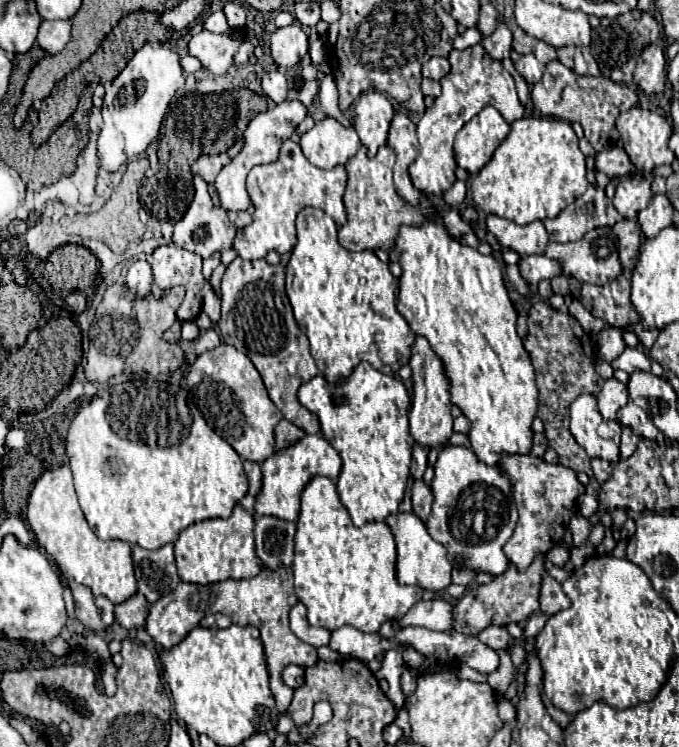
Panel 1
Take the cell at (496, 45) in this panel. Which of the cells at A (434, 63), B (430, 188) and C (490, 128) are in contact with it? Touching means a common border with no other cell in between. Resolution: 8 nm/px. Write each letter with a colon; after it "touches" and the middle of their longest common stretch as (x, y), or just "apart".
A: apart
B: touches (489, 54)
C: apart

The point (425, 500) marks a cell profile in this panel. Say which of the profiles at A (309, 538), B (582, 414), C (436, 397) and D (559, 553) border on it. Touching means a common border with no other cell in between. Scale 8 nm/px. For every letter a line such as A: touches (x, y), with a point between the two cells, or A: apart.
A: apart
B: apart
C: apart
D: apart

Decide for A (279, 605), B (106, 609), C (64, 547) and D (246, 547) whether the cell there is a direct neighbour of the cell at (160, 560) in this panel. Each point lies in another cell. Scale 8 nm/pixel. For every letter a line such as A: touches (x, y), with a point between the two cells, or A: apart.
A: touches (165, 594)
B: apart
C: touches (133, 569)
D: touches (175, 563)

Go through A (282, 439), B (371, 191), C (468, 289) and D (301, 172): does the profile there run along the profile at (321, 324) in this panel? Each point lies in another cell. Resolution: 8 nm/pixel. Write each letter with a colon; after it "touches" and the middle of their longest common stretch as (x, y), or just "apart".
A: apart
B: touches (346, 248)
C: touches (400, 313)
D: touches (313, 207)

